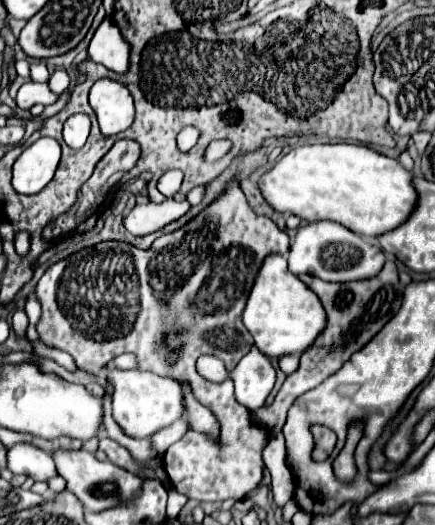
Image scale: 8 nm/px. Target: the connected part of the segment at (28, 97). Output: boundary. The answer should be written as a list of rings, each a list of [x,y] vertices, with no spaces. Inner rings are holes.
[[[24,83],[20,89],[18,89],[18,95],[16,95],[16,105],[20,109],[30,109],[32,105],[36,103],[42,103],[42,105],[50,105],[58,99],[58,95],[54,95],[50,91],[50,87],[46,83]]]

